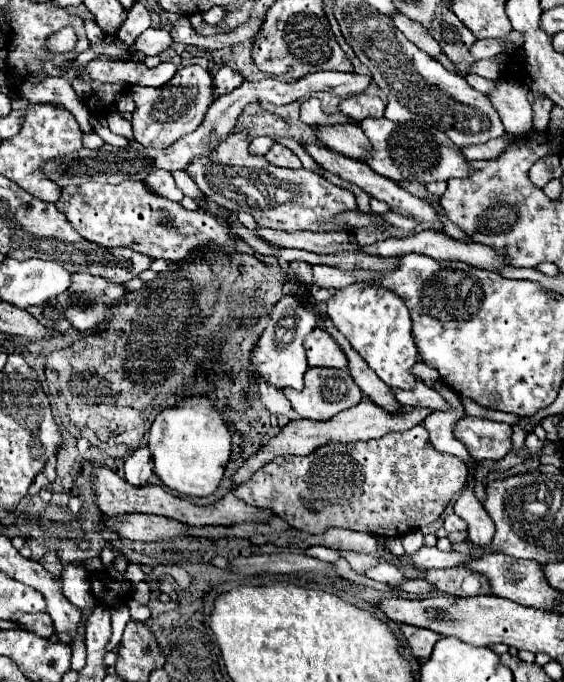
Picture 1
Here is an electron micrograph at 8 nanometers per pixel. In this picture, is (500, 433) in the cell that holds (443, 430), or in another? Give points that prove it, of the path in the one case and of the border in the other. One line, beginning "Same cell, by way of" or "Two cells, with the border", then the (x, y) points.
Two cells, with the border (465, 415), (457, 422), (457, 425), (454, 429), (454, 435), (457, 440), (460, 440), (468, 448), (469, 454), (472, 456), (473, 462)

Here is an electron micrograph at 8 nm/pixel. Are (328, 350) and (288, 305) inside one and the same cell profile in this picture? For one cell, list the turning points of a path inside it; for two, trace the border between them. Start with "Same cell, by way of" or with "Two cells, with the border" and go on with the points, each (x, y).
Two cells, with the border (308, 367), (304, 341), (305, 338), (316, 327), (320, 327)

